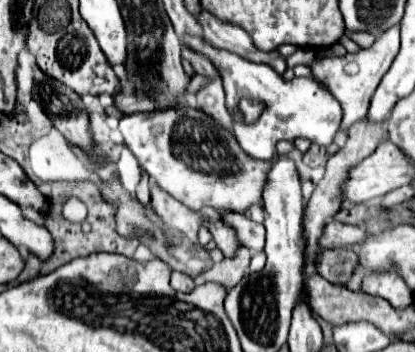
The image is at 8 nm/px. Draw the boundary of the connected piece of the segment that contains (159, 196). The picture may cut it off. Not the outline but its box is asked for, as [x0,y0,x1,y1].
[151,188,221,244]

